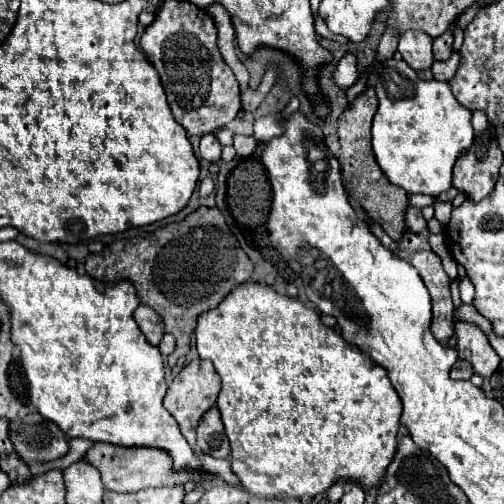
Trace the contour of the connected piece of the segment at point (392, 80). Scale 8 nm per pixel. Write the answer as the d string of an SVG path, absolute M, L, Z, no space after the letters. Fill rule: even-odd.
M385 61L375 65L367 87L373 87L379 97L379 109L372 127L372 149L381 171L409 195L423 193L437 197L451 187L453 165L457 157L473 145L471 111L465 109L451 93L449 83L421 81L405 61Z

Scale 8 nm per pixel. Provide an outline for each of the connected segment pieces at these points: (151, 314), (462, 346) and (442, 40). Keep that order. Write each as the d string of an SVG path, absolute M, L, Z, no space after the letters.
M139 305L137 309L135 309L135 313L133 313L133 319L137 321L137 325L139 325L139 329L143 331L143 335L149 339L149 343L153 343L153 345L159 345L159 341L161 341L161 337L163 337L163 321L161 321L161 317L151 309L151 307L147 307L147 305Z
M455 321L455 335L459 359L469 361L477 375L489 377L497 369L501 359L489 345L487 335L477 325L467 321Z
M443 33L437 39L433 39L433 55L435 61L445 61L451 57L451 45L453 45L453 35Z

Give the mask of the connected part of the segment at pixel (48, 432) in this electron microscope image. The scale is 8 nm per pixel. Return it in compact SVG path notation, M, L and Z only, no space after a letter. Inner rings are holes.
M39 413L9 419L9 439L25 463L53 461L69 451L65 433Z

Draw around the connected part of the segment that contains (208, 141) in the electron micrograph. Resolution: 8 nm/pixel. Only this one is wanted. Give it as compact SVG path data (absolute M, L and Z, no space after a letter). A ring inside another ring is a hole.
M213 133L203 135L201 137L201 145L199 145L199 153L203 159L207 161L219 161L221 159L221 143L217 141L217 137Z

